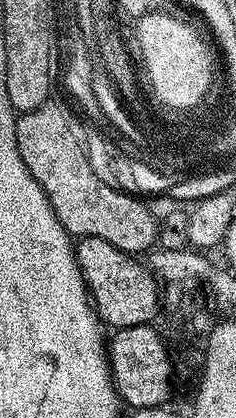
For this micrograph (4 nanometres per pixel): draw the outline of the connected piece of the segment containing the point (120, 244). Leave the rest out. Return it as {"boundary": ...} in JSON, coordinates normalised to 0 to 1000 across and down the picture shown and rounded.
{"boundary":[[[212,237],[161,261],[127,270],[93,270],[72,285],[72,359],[148,438],[199,467],[208,490],[233,505],[250,533],[314,569],[398,567],[453,572],[470,591],[551,610],[597,610],[653,593],[669,574],[669,522],[631,512],[631,500],[610,478],[585,476],[559,459],[513,462],[419,428],[386,388],[369,380],[369,361],[352,335],[352,309],[326,301],[309,270],[275,251],[254,251],[237,237]]]}

